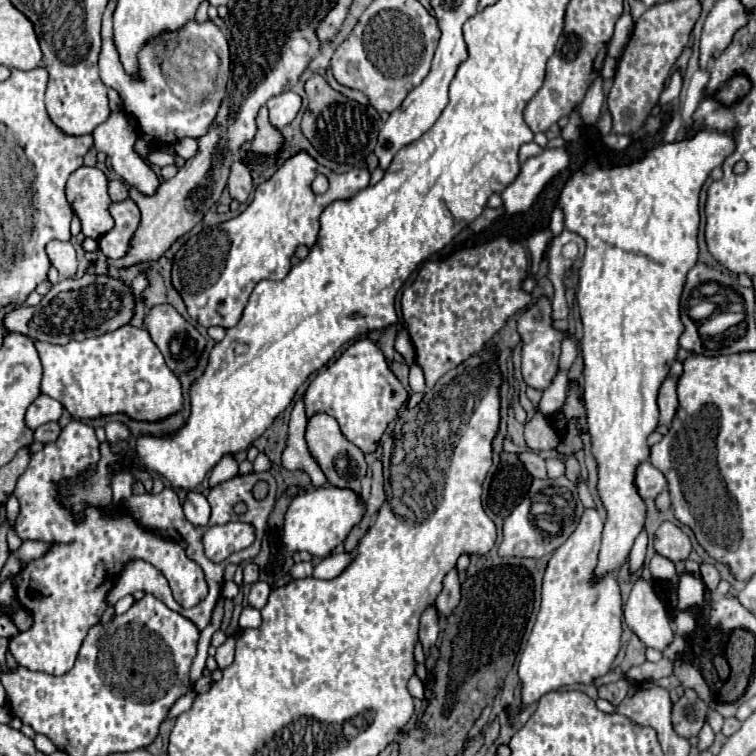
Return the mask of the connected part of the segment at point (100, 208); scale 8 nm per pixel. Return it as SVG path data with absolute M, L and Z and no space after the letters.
M89 166L77 168L67 182L67 200L79 214L87 238L99 240L101 234L107 234L115 226L113 216L109 214L111 198L107 182L107 176L99 168Z

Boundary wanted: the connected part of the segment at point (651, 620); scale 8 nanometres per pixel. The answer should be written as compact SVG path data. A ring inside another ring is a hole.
M639 578L633 584L629 600L625 604L625 624L639 640L657 652L663 652L673 642L673 630L669 614L657 594L653 592L651 582Z

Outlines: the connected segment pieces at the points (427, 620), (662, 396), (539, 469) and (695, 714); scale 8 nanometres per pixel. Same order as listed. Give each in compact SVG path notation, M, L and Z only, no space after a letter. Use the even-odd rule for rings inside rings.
M429 606L421 614L421 628L419 628L419 640L423 642L425 654L435 644L437 636L439 636L439 614L435 606Z
M677 360L677 362L673 362L669 376L665 378L665 382L659 388L659 400L657 400L659 410L661 410L659 424L663 424L663 426L669 426L673 416L675 416L675 410L677 410L677 380L679 380L681 374L683 374L683 364Z
M521 452L517 454L517 458L523 462L525 470L531 474L531 476L537 476L537 478L545 478L547 472L545 472L545 462L539 454L535 452Z
M685 690L685 694L673 704L671 722L679 736L691 738L699 734L707 714L709 714L709 704L699 700L693 690Z

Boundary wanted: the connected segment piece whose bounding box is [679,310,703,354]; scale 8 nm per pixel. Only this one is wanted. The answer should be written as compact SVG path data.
M685 310L681 314L681 320L683 320L683 326L685 326L685 332L679 338L679 346L685 348L685 350L689 350L689 352L693 352L693 354L701 354L703 346L701 346L699 334L697 334L697 324L687 316Z

